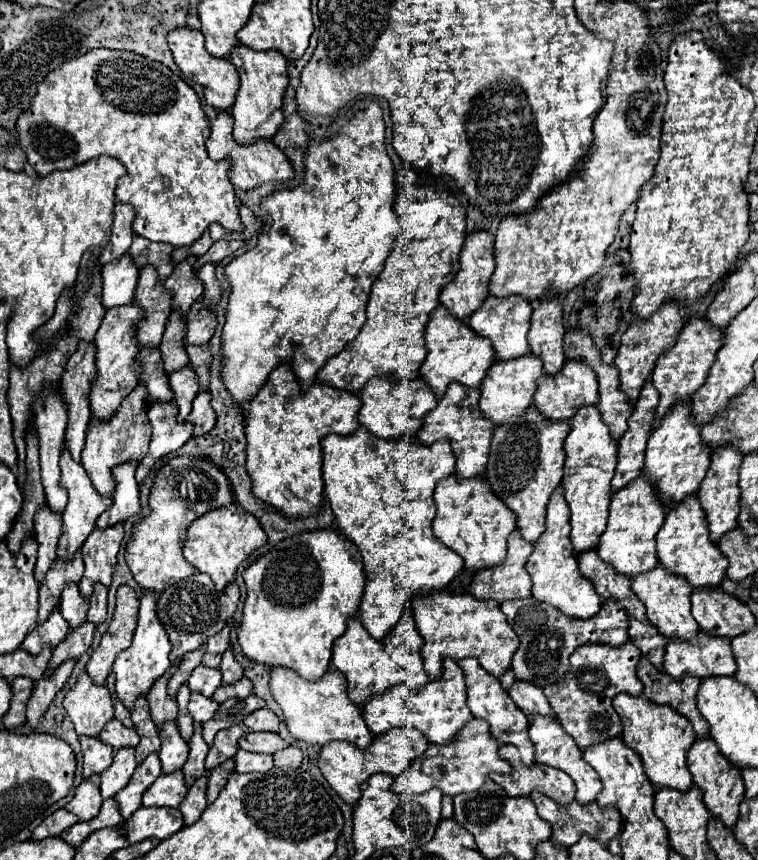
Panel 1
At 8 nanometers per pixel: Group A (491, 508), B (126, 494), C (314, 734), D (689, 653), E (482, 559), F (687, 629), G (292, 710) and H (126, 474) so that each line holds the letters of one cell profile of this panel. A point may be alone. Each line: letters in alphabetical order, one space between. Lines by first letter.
A E
B H
C G
D
F

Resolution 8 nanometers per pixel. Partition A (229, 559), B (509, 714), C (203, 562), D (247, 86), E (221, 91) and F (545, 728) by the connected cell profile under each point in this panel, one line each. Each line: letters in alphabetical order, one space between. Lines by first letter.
A C
B
D
E
F

